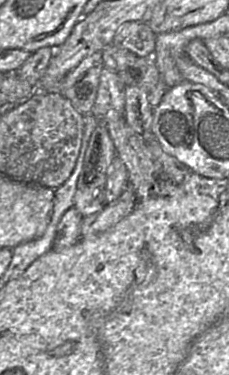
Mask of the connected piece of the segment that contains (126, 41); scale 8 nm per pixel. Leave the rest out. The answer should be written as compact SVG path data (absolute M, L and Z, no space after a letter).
M131 21L123 24L116 32L112 44L126 49L138 57L153 55L157 35L146 22Z

